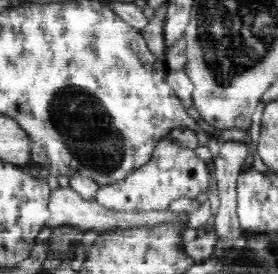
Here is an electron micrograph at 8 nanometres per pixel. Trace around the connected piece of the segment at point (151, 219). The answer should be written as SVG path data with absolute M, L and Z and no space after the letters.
M70 187L68 190L58 189L50 193L49 210L52 212L51 220L46 227L76 226L80 230L98 230L101 232L112 231L119 228L135 228L142 226L164 225L170 219L176 217L176 213L169 209L163 212L121 212L102 207L95 199L84 199L76 190Z

